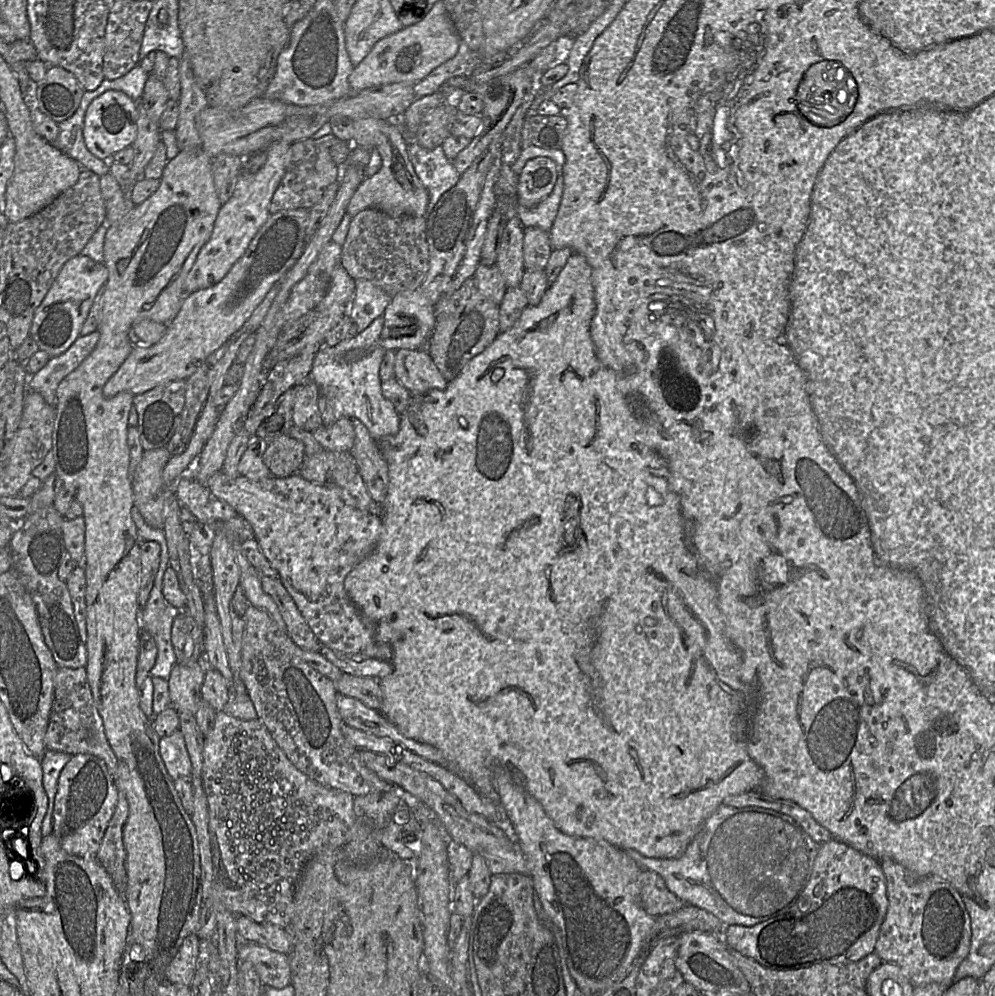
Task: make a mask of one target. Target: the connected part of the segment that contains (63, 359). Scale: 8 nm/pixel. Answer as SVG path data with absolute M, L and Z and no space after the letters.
M97 330L86 336L79 336L66 352L51 357L40 371L29 376L27 391L41 394L48 404L55 406L56 391L60 382L94 350L99 337Z

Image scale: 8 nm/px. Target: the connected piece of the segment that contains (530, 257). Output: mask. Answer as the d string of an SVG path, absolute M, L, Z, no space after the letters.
M524 227L525 270L545 270L551 251L550 234L537 227Z

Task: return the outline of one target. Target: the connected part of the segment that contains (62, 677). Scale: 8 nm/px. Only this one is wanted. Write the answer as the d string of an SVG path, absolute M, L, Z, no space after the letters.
M59 667L54 679L54 700L44 743L47 750L71 756L77 754L96 756L106 763L109 773L113 779L115 778L118 760L106 738L103 720L94 703L85 668Z

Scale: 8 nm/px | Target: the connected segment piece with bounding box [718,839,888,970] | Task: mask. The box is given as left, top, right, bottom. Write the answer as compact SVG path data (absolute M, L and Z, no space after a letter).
M832 839L820 845L811 876L790 909L751 927L724 926L718 934L728 948L769 969L793 970L815 964L858 962L875 951L887 909L887 883L879 860Z

